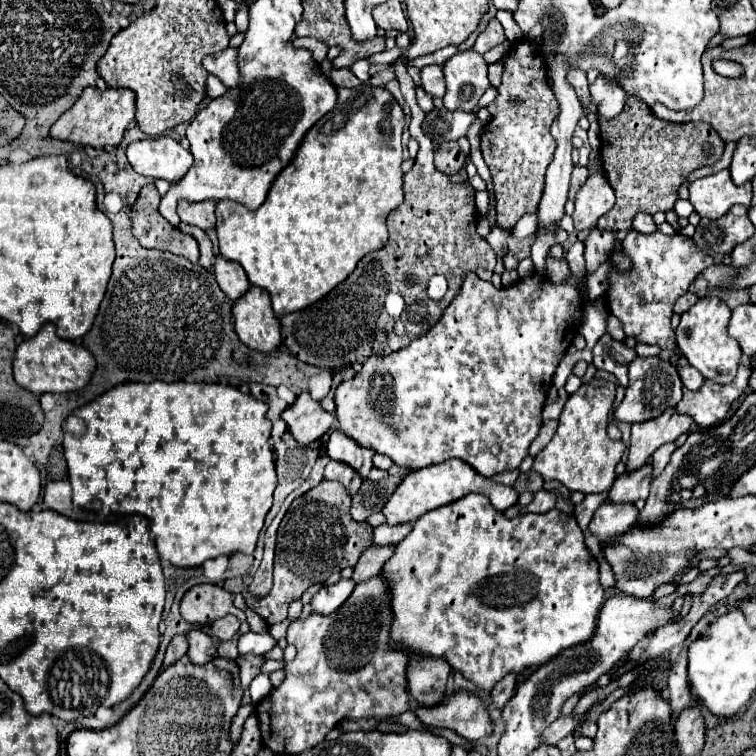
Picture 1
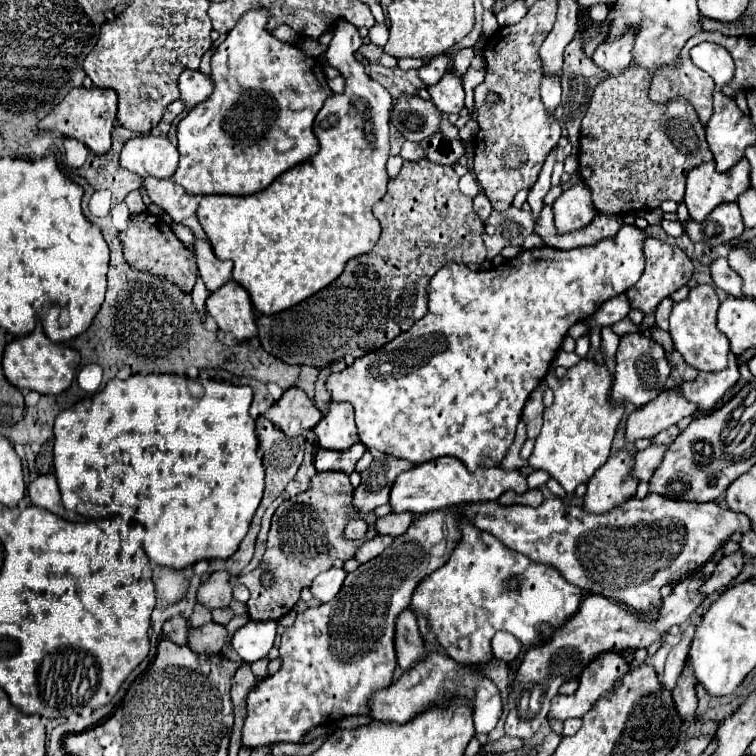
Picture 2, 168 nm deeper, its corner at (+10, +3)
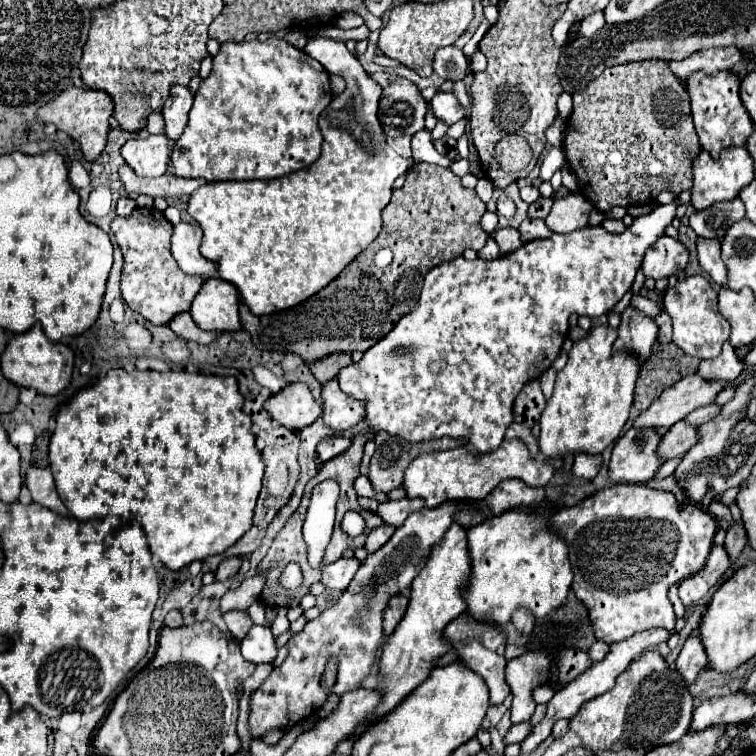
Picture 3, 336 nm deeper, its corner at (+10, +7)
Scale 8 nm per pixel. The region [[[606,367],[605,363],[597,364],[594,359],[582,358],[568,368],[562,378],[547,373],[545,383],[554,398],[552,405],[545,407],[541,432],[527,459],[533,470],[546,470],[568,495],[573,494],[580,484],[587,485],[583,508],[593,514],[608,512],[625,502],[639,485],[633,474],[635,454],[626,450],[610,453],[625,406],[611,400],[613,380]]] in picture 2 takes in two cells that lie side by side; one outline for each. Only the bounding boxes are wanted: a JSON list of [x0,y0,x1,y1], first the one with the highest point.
[[527,358,624,495],[583,450,639,514]]

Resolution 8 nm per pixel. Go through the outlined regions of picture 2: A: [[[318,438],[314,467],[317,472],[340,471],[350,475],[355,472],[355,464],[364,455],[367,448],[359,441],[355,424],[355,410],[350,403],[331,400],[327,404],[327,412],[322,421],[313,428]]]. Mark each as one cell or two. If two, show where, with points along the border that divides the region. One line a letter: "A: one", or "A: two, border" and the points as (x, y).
A: two, border (359, 441), (342, 450), (318, 447)

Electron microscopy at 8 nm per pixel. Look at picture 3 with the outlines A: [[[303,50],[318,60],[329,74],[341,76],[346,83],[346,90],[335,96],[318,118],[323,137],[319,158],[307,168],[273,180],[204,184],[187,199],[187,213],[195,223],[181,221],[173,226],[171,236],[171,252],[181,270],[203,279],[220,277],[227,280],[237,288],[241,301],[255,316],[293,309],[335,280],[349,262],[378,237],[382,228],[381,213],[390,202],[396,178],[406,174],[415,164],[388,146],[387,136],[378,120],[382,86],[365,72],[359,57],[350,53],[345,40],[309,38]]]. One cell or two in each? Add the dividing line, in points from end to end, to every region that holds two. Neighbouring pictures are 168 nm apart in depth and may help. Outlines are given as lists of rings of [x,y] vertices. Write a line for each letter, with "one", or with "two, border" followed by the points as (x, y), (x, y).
A: two, border (195, 223), (202, 230), (199, 250), (217, 265), (217, 276)

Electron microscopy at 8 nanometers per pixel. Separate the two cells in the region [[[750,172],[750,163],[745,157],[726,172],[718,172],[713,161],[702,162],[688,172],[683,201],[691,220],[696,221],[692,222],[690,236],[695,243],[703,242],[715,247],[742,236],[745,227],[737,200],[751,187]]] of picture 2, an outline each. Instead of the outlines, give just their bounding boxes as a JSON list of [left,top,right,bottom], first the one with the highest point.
[[683,157,751,222],[692,203,744,246]]

